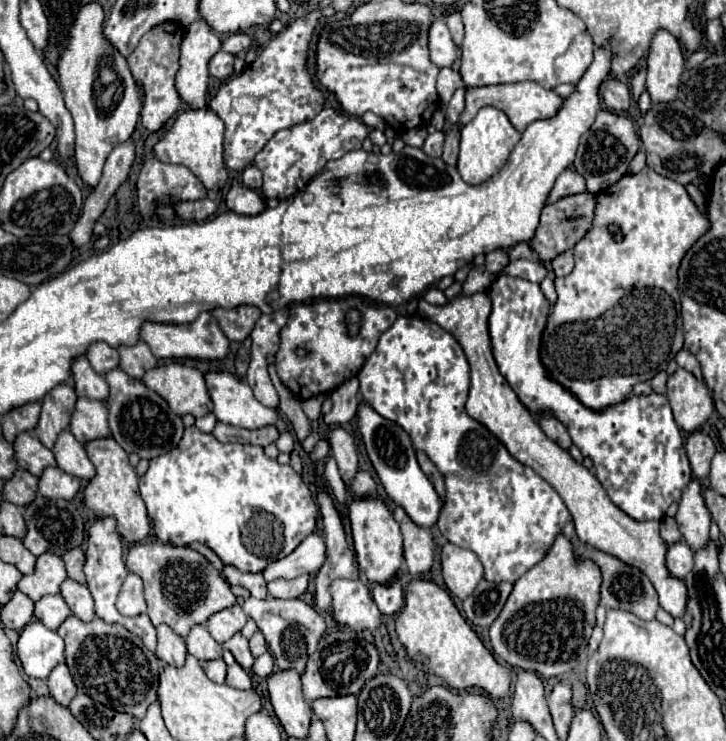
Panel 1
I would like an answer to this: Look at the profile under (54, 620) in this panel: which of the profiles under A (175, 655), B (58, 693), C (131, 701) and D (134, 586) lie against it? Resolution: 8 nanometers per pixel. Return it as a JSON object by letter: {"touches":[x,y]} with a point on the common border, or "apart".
{"A":"apart","B":"apart","C":{"touches":[62,622]},"D":"apart"}

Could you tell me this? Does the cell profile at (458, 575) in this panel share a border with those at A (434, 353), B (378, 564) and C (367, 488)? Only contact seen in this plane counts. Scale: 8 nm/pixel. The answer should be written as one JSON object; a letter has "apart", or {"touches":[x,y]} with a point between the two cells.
{"A":{"touches":[472,552]},"B":"apart","C":"apart"}

